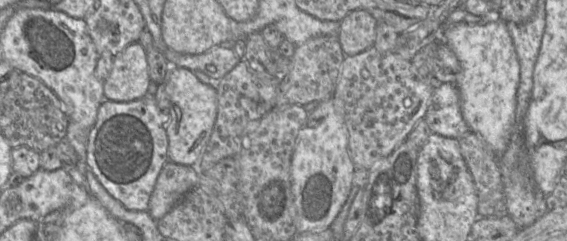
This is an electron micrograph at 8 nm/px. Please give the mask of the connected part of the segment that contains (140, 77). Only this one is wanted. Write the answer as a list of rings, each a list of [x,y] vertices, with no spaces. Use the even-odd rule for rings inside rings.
[[[135,42],[114,57],[111,72],[104,82],[104,97],[114,102],[138,100],[146,96],[150,83],[147,53],[140,43]]]

